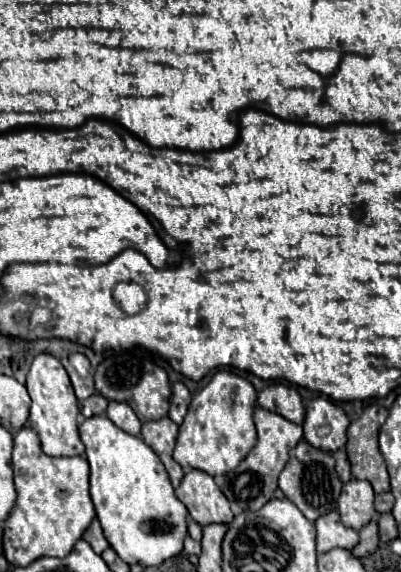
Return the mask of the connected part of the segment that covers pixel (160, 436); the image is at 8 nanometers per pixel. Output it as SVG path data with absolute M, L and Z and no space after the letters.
M160 418L154 422L142 424L142 440L160 456L174 488L180 484L180 480L184 476L184 470L172 458L176 436L178 436L178 426L170 418Z

